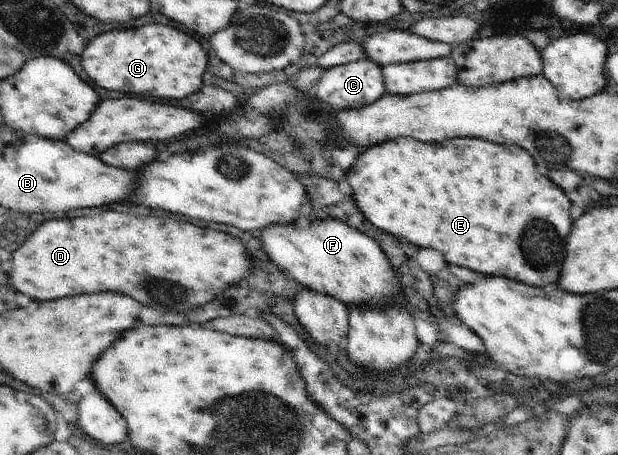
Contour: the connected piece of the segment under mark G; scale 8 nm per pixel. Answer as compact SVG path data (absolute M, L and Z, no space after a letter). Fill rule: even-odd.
M146 24L96 35L80 56L88 81L106 90L126 94L156 92L160 98L182 100L203 87L202 74L208 68L208 53L190 34L164 24Z

